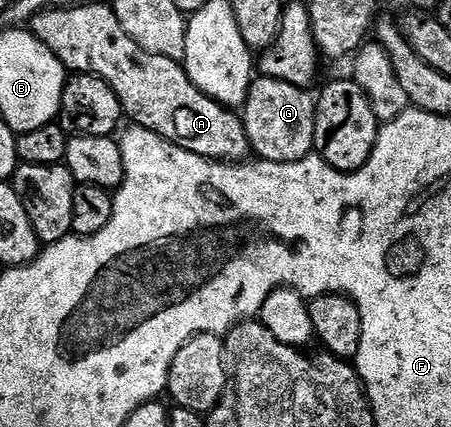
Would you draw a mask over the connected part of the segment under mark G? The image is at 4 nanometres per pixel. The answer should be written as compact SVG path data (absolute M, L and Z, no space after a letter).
M258 77L251 82L240 114L250 150L259 160L267 163L295 163L314 151L316 99L310 94L305 87L297 87L279 79Z

